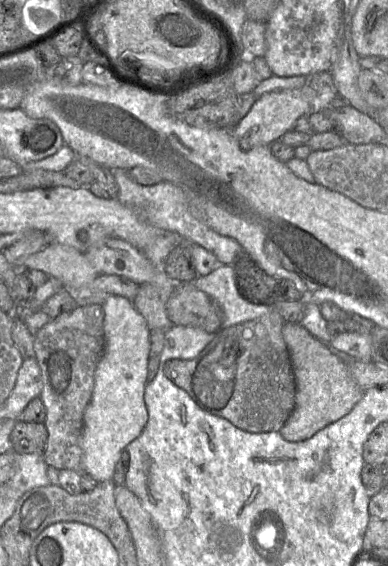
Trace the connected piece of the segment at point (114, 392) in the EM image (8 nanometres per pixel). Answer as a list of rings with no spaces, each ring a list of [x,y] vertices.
[[[110,295],[102,307],[105,349],[95,370],[94,390],[84,412],[81,435],[82,469],[97,482],[113,480],[121,453],[147,425],[144,393],[151,349],[150,329],[133,302],[121,295]]]

